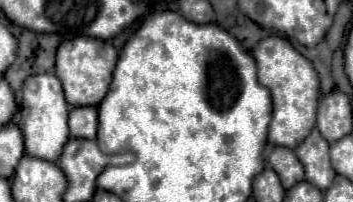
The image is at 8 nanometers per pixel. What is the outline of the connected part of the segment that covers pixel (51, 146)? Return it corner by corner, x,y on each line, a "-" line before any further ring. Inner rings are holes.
55,73
31,75
21,89
21,115
23,115
23,135
25,135
25,151
33,157
45,161
57,161
61,151
69,139
69,105
63,95
61,81

